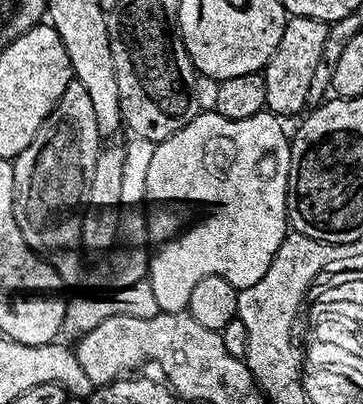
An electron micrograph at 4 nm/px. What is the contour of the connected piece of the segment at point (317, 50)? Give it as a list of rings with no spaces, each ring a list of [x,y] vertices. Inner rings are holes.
[[[289,16],[282,31],[282,39],[278,39],[274,55],[262,70],[266,83],[267,112],[274,113],[281,119],[289,119],[288,117],[294,116],[295,113],[305,112],[310,95],[310,79],[314,75],[314,67],[318,67],[318,58],[322,56],[328,27],[329,22],[313,17]]]

